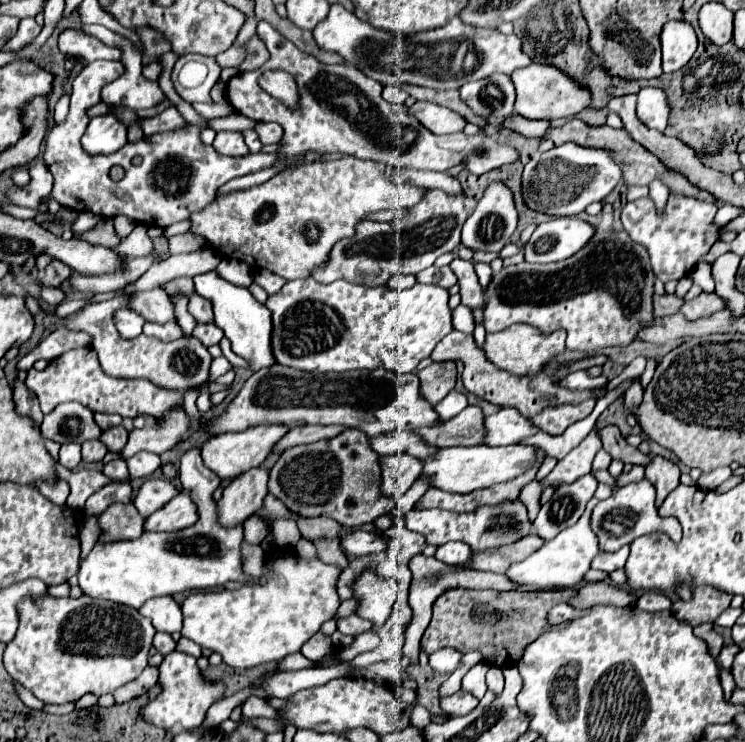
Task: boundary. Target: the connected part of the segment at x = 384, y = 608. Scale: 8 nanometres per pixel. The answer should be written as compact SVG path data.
M374 568L364 570L360 578L354 582L354 596L360 600L358 616L374 622L376 626L382 626L392 612L392 606L396 602L396 592L398 584L394 578L380 580L374 574Z

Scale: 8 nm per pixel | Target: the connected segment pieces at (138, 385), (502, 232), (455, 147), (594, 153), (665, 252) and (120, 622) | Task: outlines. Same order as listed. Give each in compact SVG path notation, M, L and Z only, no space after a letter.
M74 348L52 360L42 372L28 370L26 386L38 396L40 408L44 414L52 412L62 402L80 402L92 412L108 412L120 414L122 418L136 418L140 414L162 420L170 410L184 410L184 398L180 392L172 390L156 390L152 382L144 378L112 378L100 370L100 362L96 358L94 348Z
M490 184L484 196L480 198L476 210L472 212L472 216L466 220L462 228L462 244L474 252L478 250L500 252L510 242L510 236L516 230L516 224L518 224L518 212L514 208L512 192L504 184Z
M268 22L258 24L258 36L266 42L266 48L270 52L270 60L264 64L264 70L286 70L296 78L300 90L300 108L284 110L280 102L276 102L270 94L264 94L264 90L260 90L258 76L264 70L242 72L228 80L226 98L232 104L232 108L236 108L236 112L242 112L246 118L252 118L256 122L280 124L284 136L280 140L282 146L276 150L278 154L276 164L228 182L224 188L218 190L218 194L258 186L276 176L278 172L282 172L286 166L296 162L298 156L304 156L306 152L318 152L318 154L338 152L344 156L372 160L394 168L436 170L436 172L444 172L466 160L466 170L476 176L512 164L520 158L520 152L516 148L500 144L498 136L486 136L484 130L480 130L474 136L466 136L462 132L448 136L428 134L424 126L420 126L414 118L410 118L408 108L404 104L386 102L382 98L382 86L372 82L370 78L364 78L364 74L360 76L358 70L348 70L342 64L318 62L316 58L304 54L292 42L288 42L274 26L268 26Z
M576 144L556 146L544 152L536 164L528 162L522 172L522 198L524 204L540 214L550 216L576 216L588 204L604 200L622 178L622 168L612 160L606 150L582 148Z
M670 192L664 212L658 212L652 198L646 196L646 198L628 202L622 208L620 218L630 238L636 244L646 248L652 262L652 272L656 274L656 278L660 278L666 284L690 272L696 266L696 262L704 254L708 254L710 246L718 240L720 226L714 222L716 212L718 212L718 204L714 202L704 202L698 198L688 198L688 196Z
M22 598L18 632L4 650L4 668L46 704L68 704L84 694L104 696L132 682L148 666L148 650L156 634L136 608L96 598Z

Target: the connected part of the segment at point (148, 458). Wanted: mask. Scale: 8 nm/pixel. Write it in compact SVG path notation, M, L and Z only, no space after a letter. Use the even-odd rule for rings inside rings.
M140 452L140 454L132 456L132 458L128 458L126 464L128 464L130 478L146 478L154 470L160 468L160 456L152 454L152 452Z

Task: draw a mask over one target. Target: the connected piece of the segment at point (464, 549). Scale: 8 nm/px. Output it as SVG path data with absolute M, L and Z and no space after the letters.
M448 542L448 544L442 544L436 550L436 554L434 554L436 560L440 560L444 564L450 564L450 566L468 562L470 556L472 556L472 550L470 550L470 546L464 546L464 542Z

